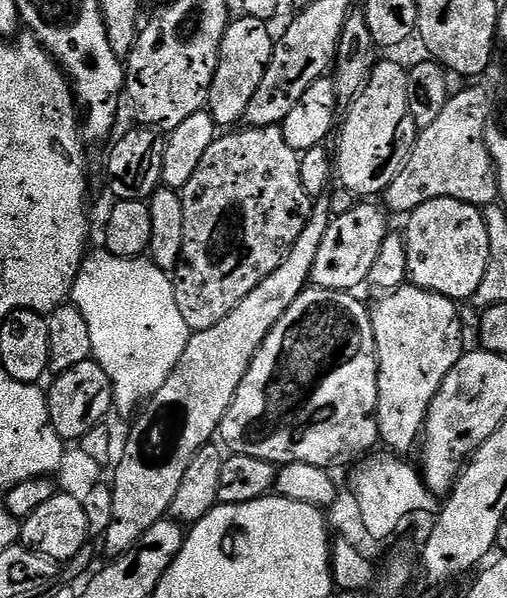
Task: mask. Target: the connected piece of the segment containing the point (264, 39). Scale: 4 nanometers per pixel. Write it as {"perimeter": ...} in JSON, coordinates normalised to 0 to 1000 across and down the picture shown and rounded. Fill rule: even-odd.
{"perimeter":[[[487,27],[471,28],[460,28],[450,38],[434,82],[436,100],[422,120],[422,134],[410,156],[406,182],[434,214],[464,212],[479,199],[501,154],[509,154],[509,140],[517,140],[517,127],[525,127],[540,75],[540,57],[529,52],[531,38]],[[471,84],[489,97],[471,97],[465,92]]]}

